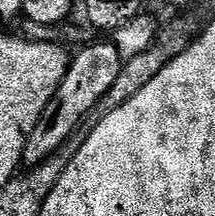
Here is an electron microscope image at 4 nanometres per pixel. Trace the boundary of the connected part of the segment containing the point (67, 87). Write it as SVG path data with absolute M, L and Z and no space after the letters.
M90 42L79 47L77 51L78 53L76 51L73 53L70 68L64 74L64 82L60 82L52 102L48 102L40 122L36 122L36 126L24 146L23 165L43 164L49 156L56 154L56 150L60 150L60 146L66 144L71 134L83 127L82 123L85 122L86 115L89 117L93 113L94 107L102 101L104 94L108 94L108 90L112 90L112 82L116 82L116 78L120 78L124 61L113 42L106 42L106 44Z

